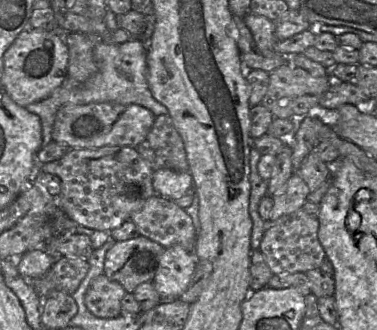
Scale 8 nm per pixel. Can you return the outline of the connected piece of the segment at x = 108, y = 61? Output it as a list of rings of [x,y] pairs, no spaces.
[[[132,38],[123,43],[104,43],[99,41],[94,46],[94,58],[98,65],[97,72],[86,82],[78,86],[63,84],[47,98],[27,105],[25,108],[40,117],[42,143],[45,147],[52,141],[52,130],[58,110],[67,105],[86,105],[90,103],[116,103],[122,105],[137,104],[150,110],[156,117],[168,114],[168,109],[158,102],[147,81],[147,44],[142,39]]]

